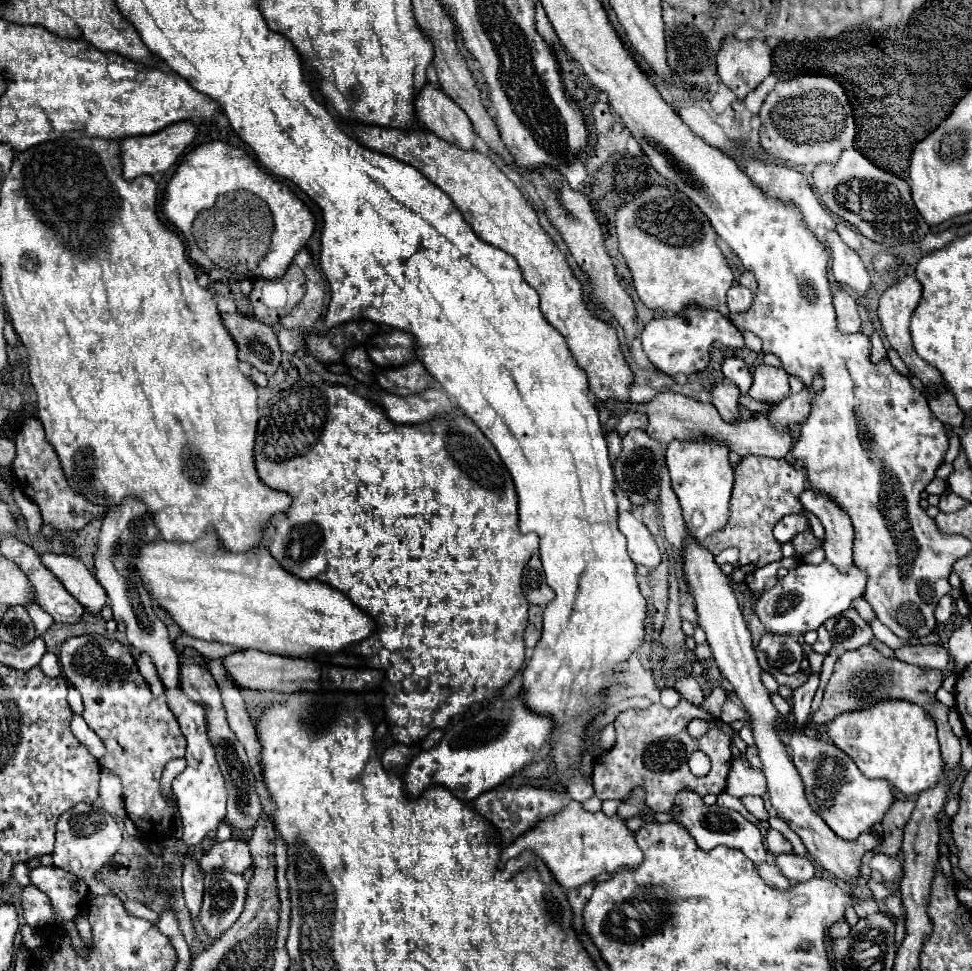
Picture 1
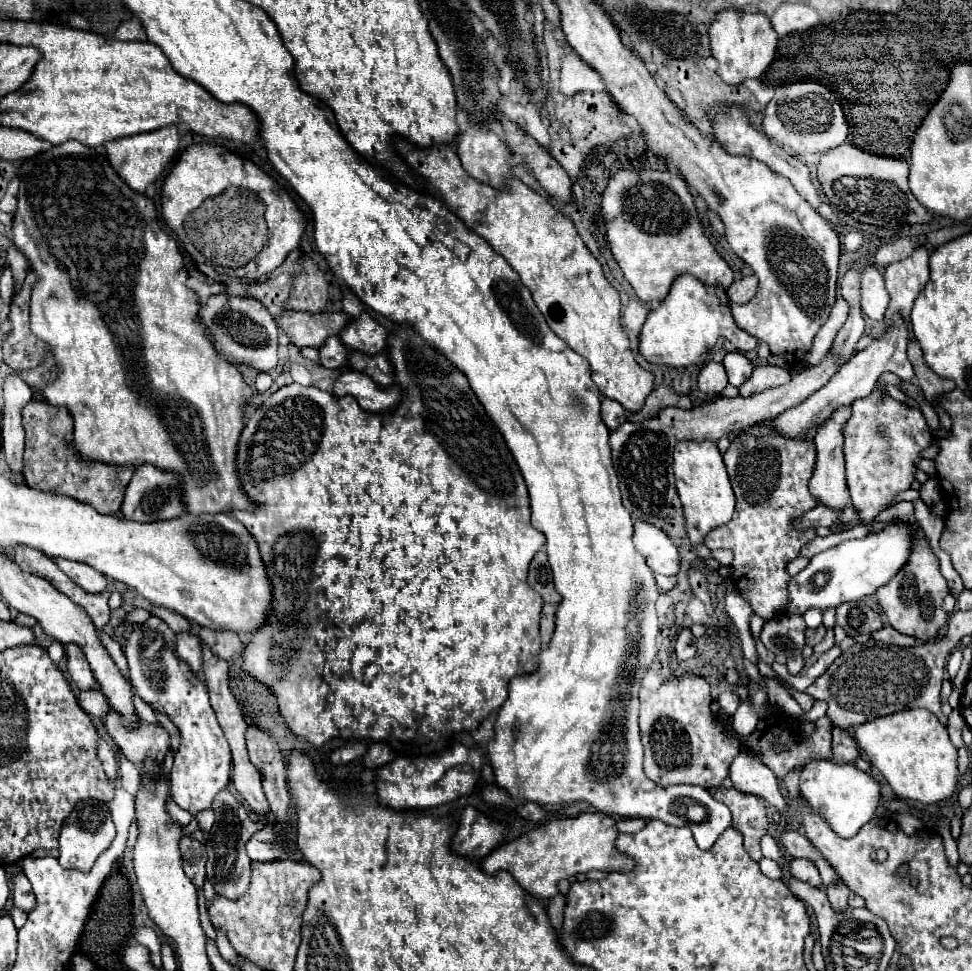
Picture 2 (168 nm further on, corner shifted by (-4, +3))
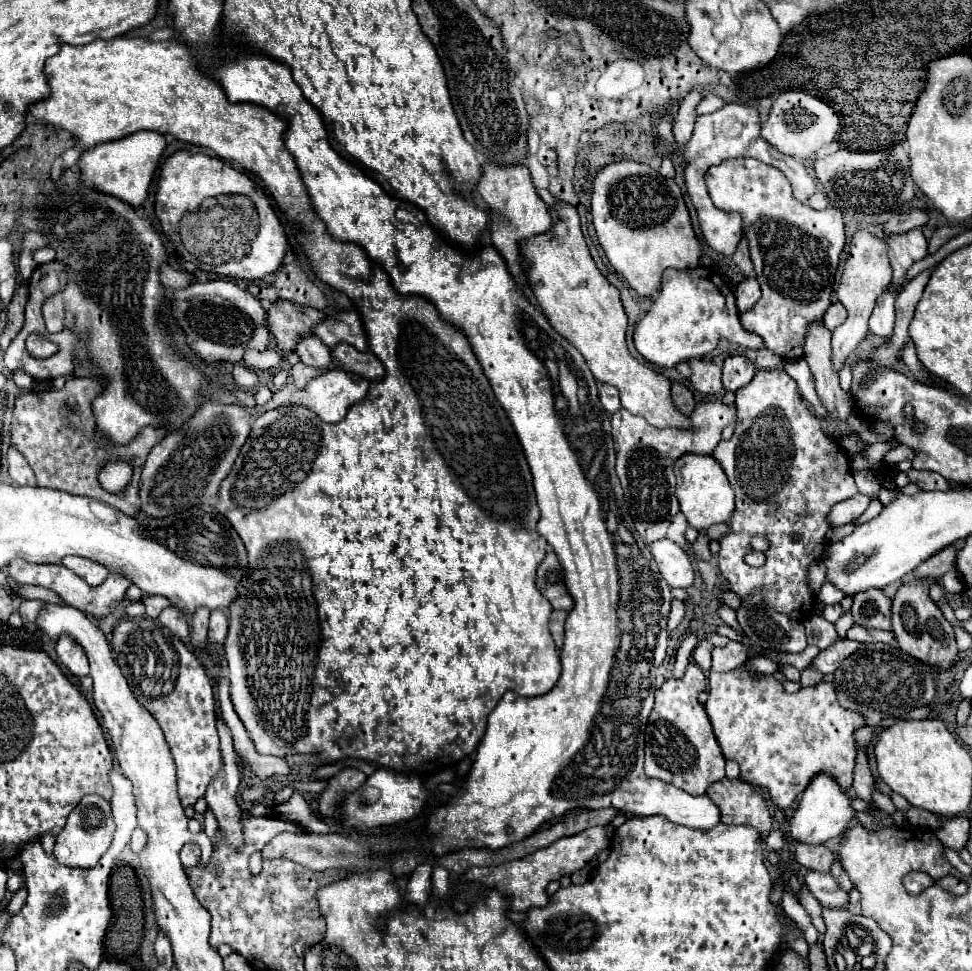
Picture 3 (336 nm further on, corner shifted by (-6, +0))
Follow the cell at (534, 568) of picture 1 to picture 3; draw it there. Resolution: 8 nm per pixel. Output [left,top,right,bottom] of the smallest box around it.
[536,550,574,612]

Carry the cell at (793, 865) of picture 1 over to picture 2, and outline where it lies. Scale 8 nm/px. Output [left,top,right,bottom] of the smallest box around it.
[790,859,822,887]

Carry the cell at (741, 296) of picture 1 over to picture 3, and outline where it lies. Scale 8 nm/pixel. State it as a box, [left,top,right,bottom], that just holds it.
[736,278,760,312]

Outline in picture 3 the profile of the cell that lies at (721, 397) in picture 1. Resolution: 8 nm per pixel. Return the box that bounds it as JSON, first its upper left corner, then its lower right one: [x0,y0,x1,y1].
[688,358,724,394]

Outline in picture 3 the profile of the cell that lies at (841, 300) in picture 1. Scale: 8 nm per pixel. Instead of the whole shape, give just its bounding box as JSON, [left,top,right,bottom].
[824,302,846,330]

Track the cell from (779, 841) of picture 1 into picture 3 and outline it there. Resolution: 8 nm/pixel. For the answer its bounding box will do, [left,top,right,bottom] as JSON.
[796,846,834,872]

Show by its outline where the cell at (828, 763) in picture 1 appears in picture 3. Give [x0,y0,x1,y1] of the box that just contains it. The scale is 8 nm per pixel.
[790,774,854,846]

